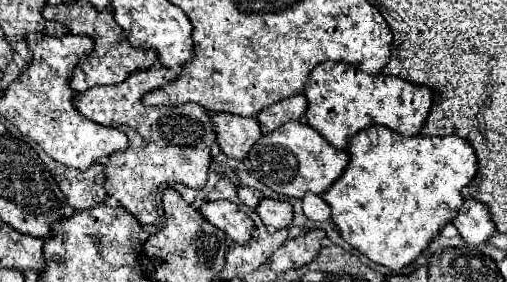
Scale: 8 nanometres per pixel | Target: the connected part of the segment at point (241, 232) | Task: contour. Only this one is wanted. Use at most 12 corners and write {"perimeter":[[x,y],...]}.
{"perimeter":[[229,200],[205,202],[207,222],[233,242],[251,240],[253,220]]}

